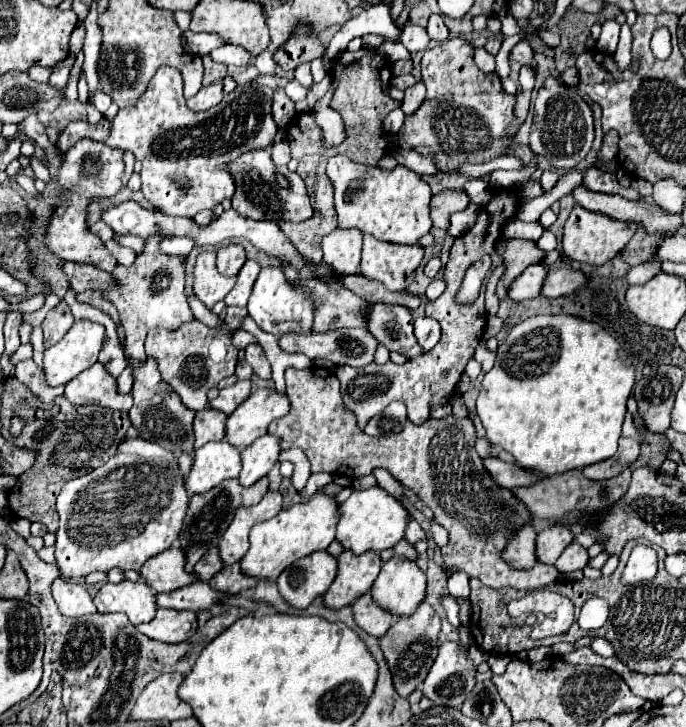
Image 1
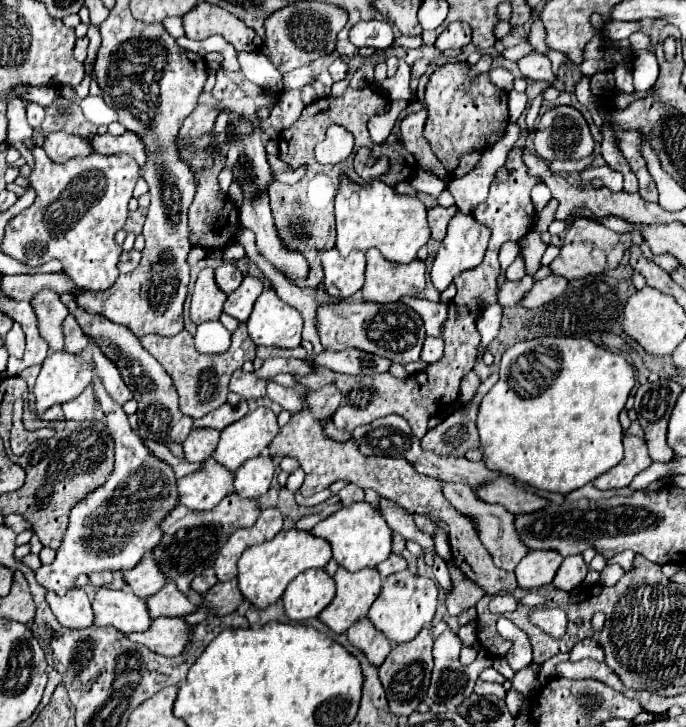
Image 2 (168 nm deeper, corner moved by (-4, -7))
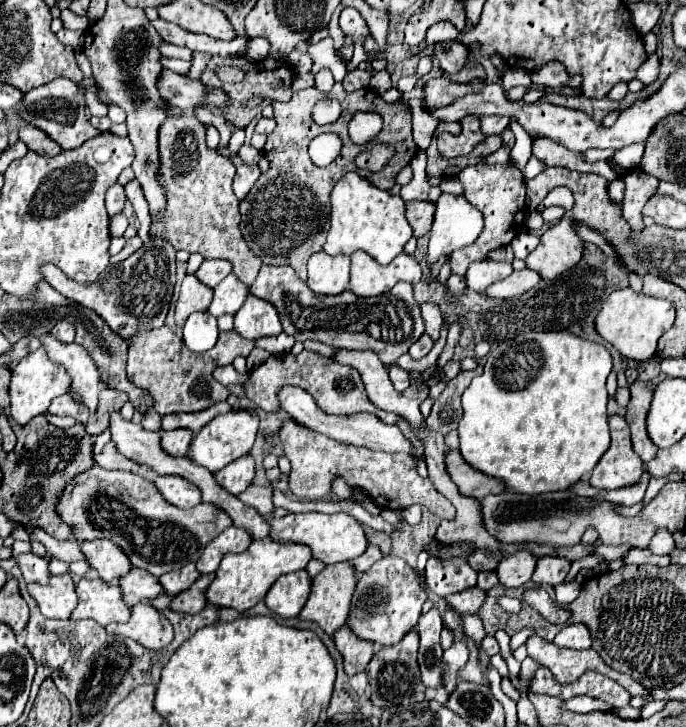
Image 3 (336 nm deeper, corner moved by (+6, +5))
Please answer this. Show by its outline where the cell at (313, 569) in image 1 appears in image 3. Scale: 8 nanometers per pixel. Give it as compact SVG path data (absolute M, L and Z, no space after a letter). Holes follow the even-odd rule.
M306 570L292 572L286 576L280 576L272 584L264 602L274 614L278 614L282 618L292 618L292 616L300 614L300 608L308 600L310 588L312 588L312 580Z

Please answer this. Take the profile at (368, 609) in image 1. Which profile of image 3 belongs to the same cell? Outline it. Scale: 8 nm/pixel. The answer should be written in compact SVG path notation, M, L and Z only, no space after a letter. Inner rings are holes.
M346 626L340 628L338 632L334 632L334 644L336 644L338 652L342 654L346 676L364 672L370 658L374 656L374 646L370 642L358 640L358 636L354 636L350 632L350 628L346 628Z

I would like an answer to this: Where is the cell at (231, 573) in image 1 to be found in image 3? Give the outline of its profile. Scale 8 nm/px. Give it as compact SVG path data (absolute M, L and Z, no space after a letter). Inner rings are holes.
M214 574L200 576L186 592L180 592L178 596L172 598L170 610L184 612L184 614L196 614L196 612L200 612L206 606L204 590L206 590L206 584L210 584L210 580L214 580Z

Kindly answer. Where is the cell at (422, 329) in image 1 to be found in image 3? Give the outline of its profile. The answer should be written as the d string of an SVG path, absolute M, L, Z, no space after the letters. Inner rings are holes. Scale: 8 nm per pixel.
M422 336L418 342L414 342L414 344L410 346L408 354L412 356L412 360L420 360L422 356L426 356L426 354L432 350L432 346L434 346L434 342L432 342L428 336Z

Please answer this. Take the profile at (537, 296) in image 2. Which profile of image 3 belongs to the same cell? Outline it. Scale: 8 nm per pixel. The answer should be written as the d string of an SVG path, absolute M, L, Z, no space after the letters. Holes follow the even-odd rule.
M528 268L520 270L520 272L512 272L506 280L502 282L496 282L492 286L486 288L486 296L490 298L512 298L512 296L518 296L518 294L524 294L528 292L530 288L534 288L536 284L540 282L540 276L536 272L530 272Z

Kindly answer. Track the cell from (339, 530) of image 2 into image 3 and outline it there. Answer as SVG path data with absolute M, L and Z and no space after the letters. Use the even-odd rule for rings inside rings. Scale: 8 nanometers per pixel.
M346 512L336 514L286 514L280 520L270 522L270 538L280 544L306 544L312 550L312 558L324 562L324 564L338 564L358 558L366 550L366 536L364 528L358 524L358 520Z

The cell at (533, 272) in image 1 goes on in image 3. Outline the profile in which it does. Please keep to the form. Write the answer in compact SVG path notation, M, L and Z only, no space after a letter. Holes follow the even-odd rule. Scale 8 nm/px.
M482 260L482 262L472 262L464 274L466 288L484 292L490 284L504 280L506 276L512 274L512 266L508 262L492 262L492 260Z

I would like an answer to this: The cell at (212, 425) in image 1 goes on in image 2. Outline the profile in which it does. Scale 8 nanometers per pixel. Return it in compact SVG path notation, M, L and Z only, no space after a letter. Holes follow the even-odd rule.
M194 428L184 440L184 456L188 462L204 462L214 454L220 440L220 430L212 428Z

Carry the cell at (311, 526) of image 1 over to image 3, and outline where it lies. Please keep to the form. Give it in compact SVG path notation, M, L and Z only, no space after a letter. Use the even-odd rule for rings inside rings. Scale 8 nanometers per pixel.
M262 538L250 544L250 548L242 554L226 554L220 562L220 568L216 570L216 578L206 588L206 600L212 606L218 608L234 608L238 612L246 612L252 606L256 606L270 586L282 576L290 572L298 572L306 568L310 562L310 548L304 544L278 544L270 538Z

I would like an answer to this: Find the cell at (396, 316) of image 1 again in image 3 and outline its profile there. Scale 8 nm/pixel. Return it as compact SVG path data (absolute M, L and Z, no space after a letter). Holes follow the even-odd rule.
M262 266L250 294L270 302L280 316L282 330L298 342L318 340L344 350L372 350L384 364L394 362L424 334L420 306L414 300L412 286L398 282L390 292L374 298L360 298L352 292L342 296L314 296L290 266Z

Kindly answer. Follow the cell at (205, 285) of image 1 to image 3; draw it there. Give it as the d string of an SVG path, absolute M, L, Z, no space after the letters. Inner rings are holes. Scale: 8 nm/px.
M194 274L186 276L180 286L180 296L176 302L176 324L184 326L190 314L206 312L212 300L212 290L198 282Z

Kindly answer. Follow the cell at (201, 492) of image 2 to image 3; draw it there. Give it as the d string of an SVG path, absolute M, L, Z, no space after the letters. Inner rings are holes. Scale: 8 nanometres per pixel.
M158 476L156 488L164 496L164 500L176 508L192 508L200 504L200 492L188 480L180 480L178 476Z

